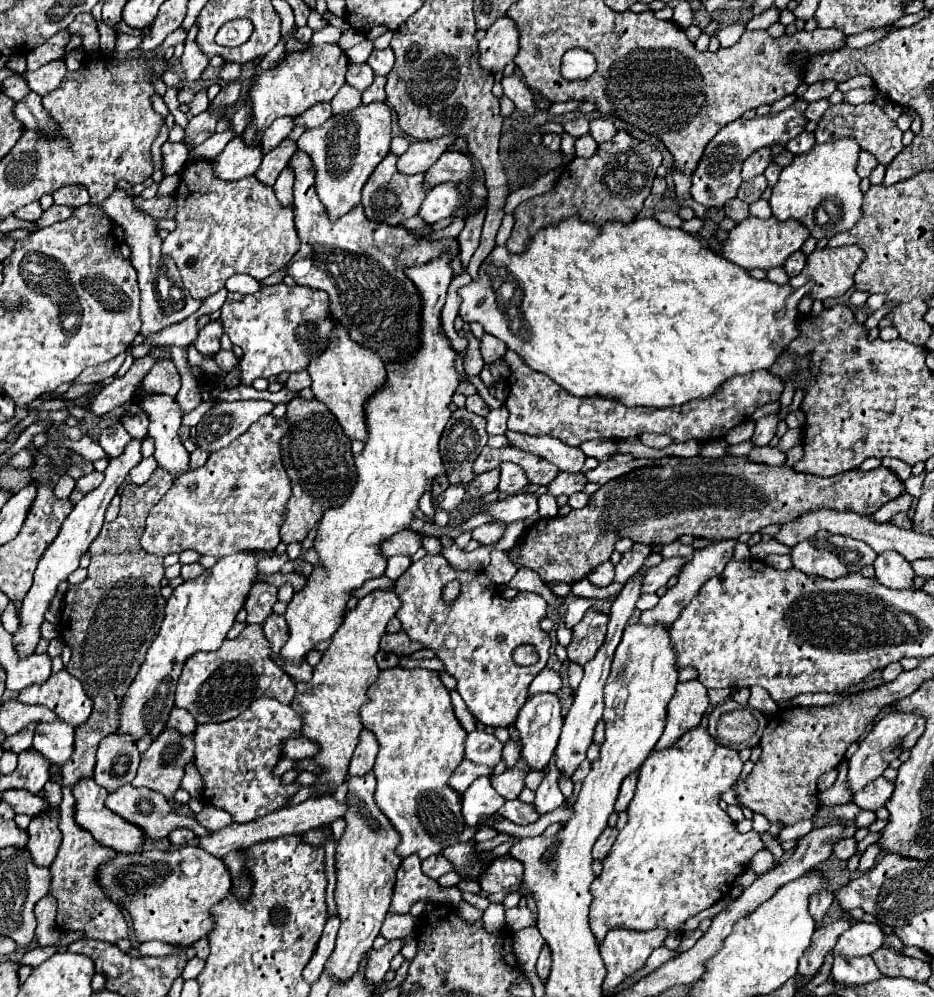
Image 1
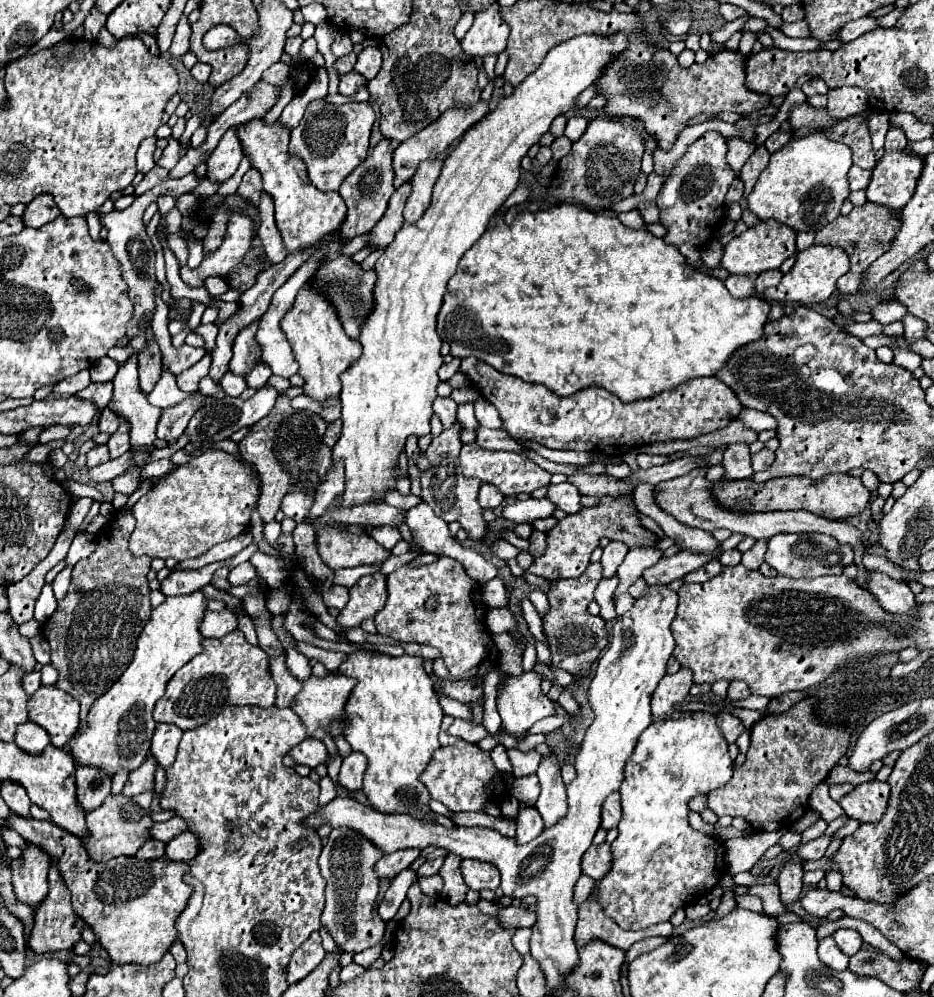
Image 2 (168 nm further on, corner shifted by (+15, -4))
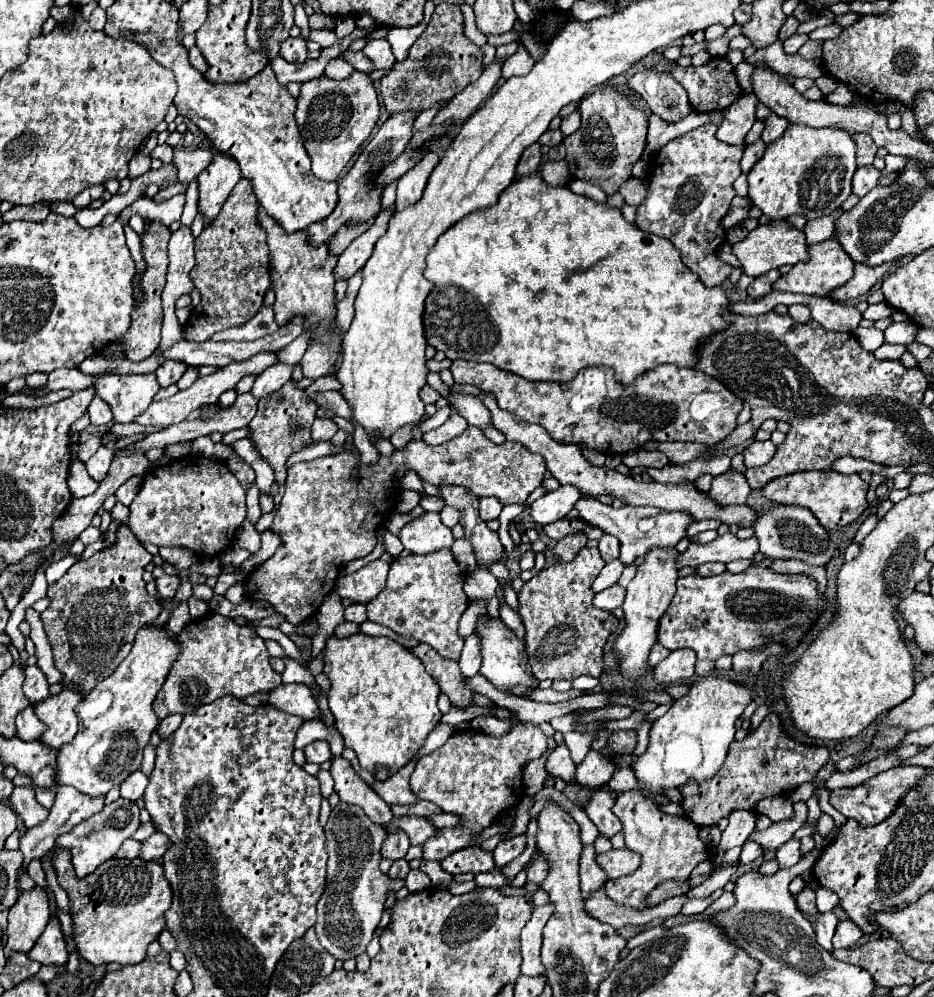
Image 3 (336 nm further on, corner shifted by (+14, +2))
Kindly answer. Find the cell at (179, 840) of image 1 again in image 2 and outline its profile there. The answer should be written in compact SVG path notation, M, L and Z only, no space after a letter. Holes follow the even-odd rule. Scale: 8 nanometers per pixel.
M150 839L148 843L144 843L138 851L136 851L136 859L158 859L164 855L164 845L166 843L160 843L156 839Z

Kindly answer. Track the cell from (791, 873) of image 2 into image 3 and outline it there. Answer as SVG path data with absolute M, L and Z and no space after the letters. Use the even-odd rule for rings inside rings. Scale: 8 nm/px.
M791 839L787 841L785 845L781 845L775 853L775 859L779 863L779 869L785 869L785 867L791 867L795 865L799 859L801 859L801 851L799 851L799 841L797 839Z

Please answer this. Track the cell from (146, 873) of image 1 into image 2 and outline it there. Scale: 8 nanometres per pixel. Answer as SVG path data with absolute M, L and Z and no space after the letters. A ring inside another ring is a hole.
M8 817L10 825L14 831L18 831L28 843L40 847L44 853L48 853L50 861L56 861L60 875L66 883L66 887L72 893L72 905L74 911L86 921L86 925L94 931L96 941L100 947L108 953L108 959L116 965L126 965L126 963L138 963L138 965L152 965L160 961L160 957L170 949L172 941L176 941L176 929L174 921L182 913L184 903L188 903L188 897L192 893L192 887L182 881L182 873L188 871L188 863L180 861L164 861L164 859L154 859L154 861L140 861L136 857L116 857L112 861L106 861L104 865L96 865L88 861L88 853L80 849L80 839L58 825L50 821L38 821L38 819L28 819L24 821L22 817Z

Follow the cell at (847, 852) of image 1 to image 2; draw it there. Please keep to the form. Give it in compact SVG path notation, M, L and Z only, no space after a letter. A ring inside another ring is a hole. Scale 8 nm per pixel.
M822 835L822 837L814 839L814 841L802 843L796 853L798 853L804 861L808 861L808 859L822 859L828 845L830 845L830 837L824 837L824 835Z

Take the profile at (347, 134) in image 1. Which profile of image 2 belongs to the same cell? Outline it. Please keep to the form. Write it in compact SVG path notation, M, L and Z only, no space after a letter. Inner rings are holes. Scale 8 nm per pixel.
M324 99L312 101L300 125L292 129L290 153L306 163L308 177L320 191L338 191L340 183L366 159L374 121L376 113L368 101L344 105L332 105Z

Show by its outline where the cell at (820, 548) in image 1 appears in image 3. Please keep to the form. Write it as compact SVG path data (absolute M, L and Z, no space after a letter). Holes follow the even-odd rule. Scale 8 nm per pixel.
M777 505L761 513L759 521L755 523L755 537L759 539L759 549L769 559L797 559L813 567L827 567L837 551L837 543L831 539L829 531L821 527L815 515L809 509L791 507L791 505Z

